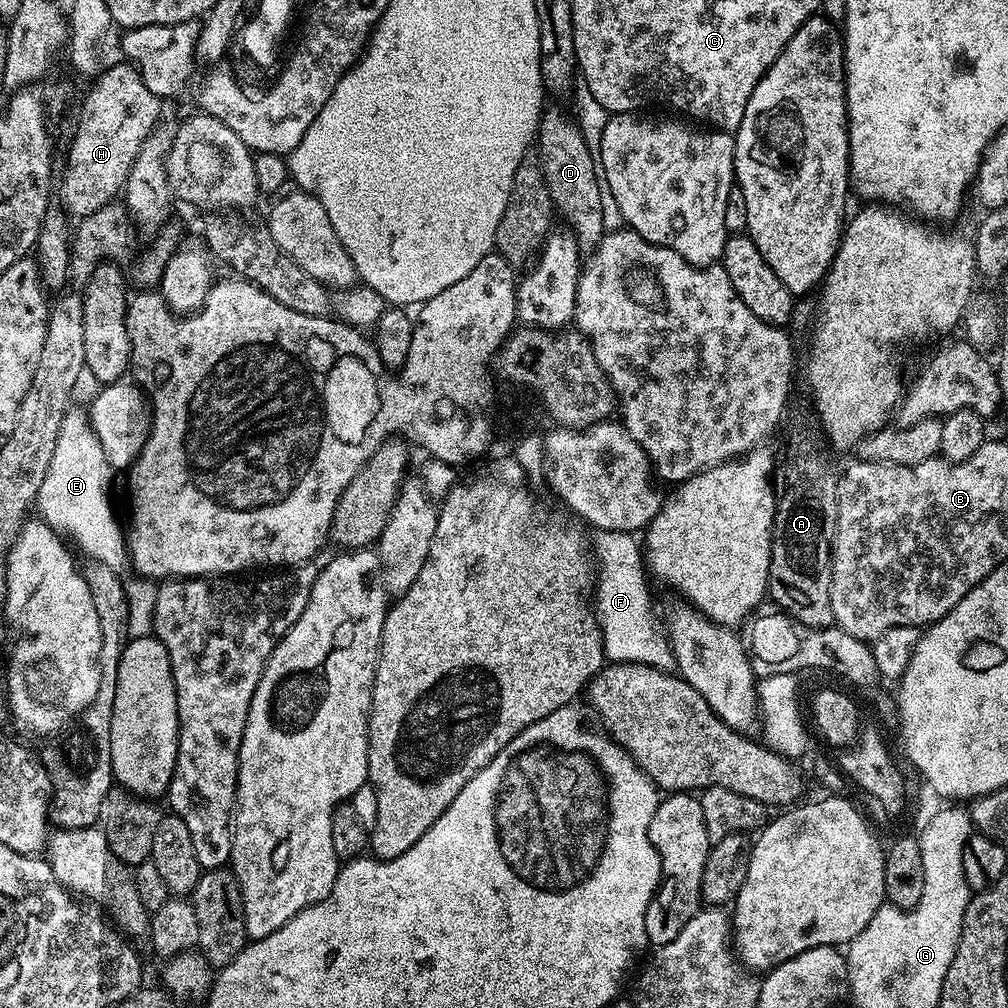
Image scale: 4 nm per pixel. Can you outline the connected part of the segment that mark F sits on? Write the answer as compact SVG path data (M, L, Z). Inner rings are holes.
M597 531L590 540L598 575L594 580L594 611L604 636L604 655L613 664L649 664L672 672L676 659L665 635L656 629L652 617L652 596L648 593L649 573L642 544L631 532Z

